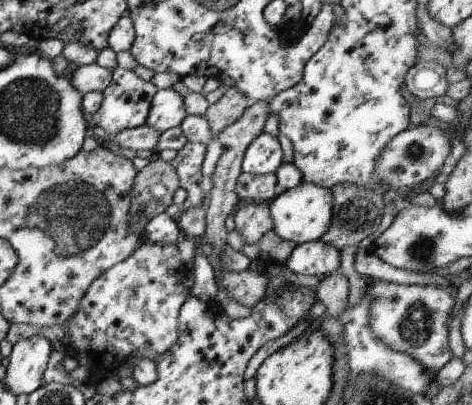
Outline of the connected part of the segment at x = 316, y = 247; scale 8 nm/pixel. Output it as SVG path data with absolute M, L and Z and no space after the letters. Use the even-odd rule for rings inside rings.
M316 239L294 247L284 265L296 275L325 275L338 269L339 258L336 247Z

